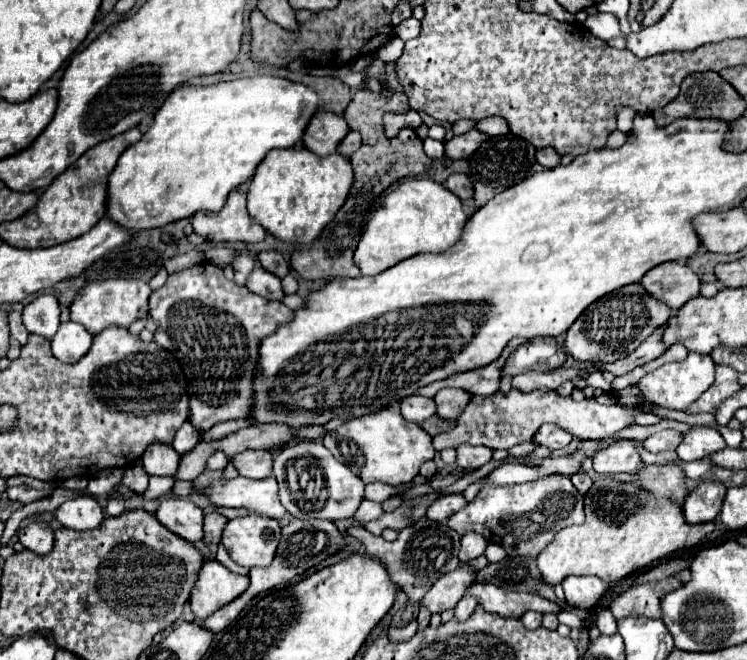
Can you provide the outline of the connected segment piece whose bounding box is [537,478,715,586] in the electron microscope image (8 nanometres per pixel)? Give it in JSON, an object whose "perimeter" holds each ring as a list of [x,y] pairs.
{"perimeter":[[[601,478],[591,486],[585,496],[585,514],[585,524],[563,528],[537,556],[537,566],[547,584],[557,586],[571,574],[595,574],[603,582],[615,584],[659,558],[697,546],[715,530],[715,522],[687,524],[677,502],[655,498],[635,482],[617,482],[613,478]]]}

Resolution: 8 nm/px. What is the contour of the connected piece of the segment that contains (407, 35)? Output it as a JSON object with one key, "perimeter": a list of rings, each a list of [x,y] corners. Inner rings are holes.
{"perimeter":[[[409,18],[409,20],[403,20],[399,26],[395,26],[395,34],[397,34],[403,42],[407,42],[407,40],[411,40],[411,38],[417,38],[419,28],[421,28],[421,22],[415,20],[415,18]]]}

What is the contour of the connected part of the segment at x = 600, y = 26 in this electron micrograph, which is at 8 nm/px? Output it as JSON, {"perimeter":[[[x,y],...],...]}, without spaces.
{"perimeter":[[[597,12],[593,16],[587,16],[587,20],[583,24],[587,24],[587,30],[591,30],[591,34],[595,34],[597,38],[601,38],[605,42],[611,40],[613,36],[621,34],[619,20],[607,12]]]}

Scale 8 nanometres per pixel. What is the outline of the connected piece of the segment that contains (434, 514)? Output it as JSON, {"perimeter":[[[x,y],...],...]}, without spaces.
{"perimeter":[[[449,494],[449,496],[443,496],[441,500],[437,500],[429,510],[427,510],[427,518],[435,520],[435,522],[443,522],[447,518],[451,518],[455,512],[459,512],[463,508],[465,498],[463,494]]]}

